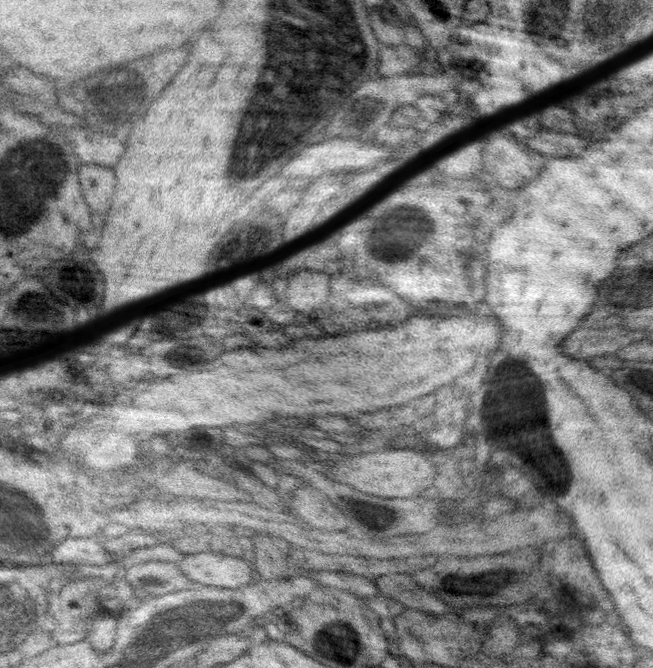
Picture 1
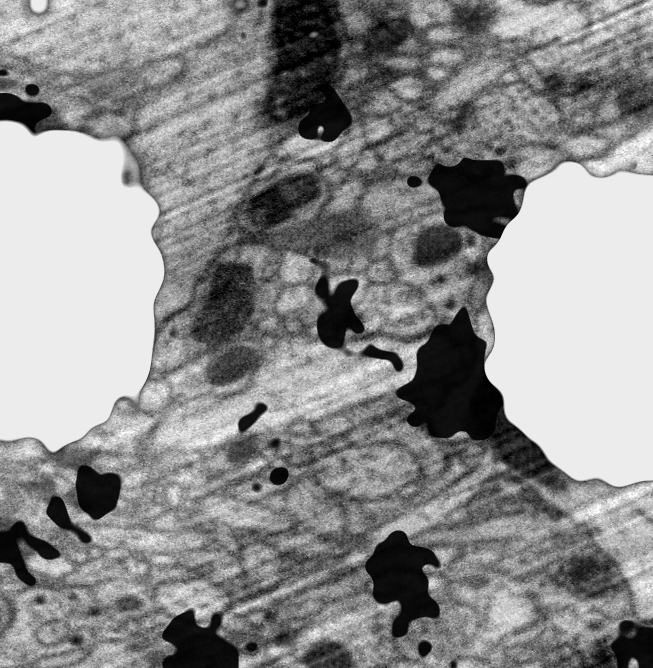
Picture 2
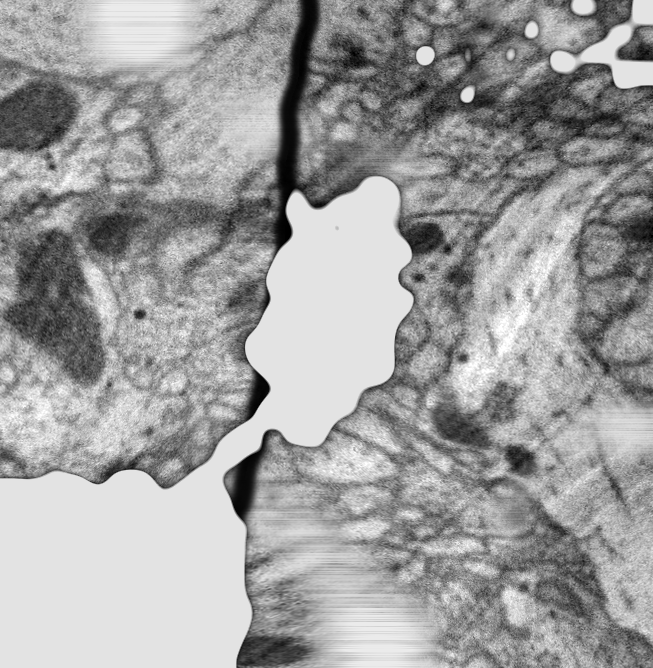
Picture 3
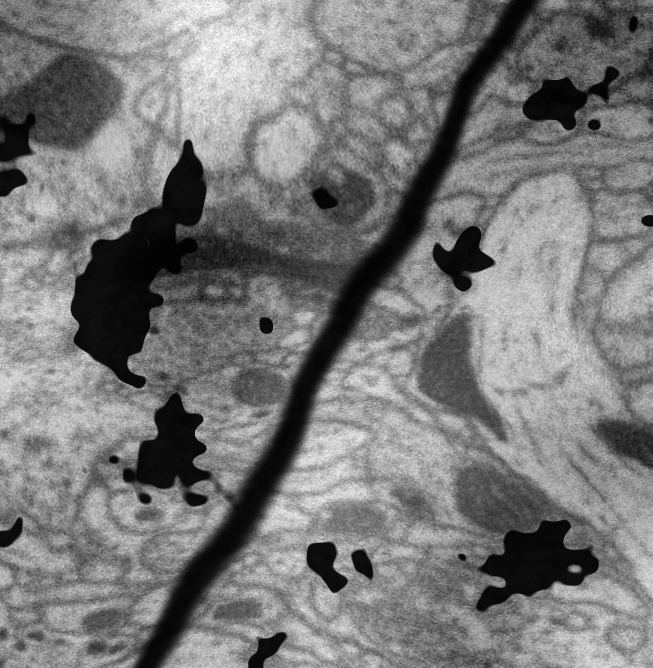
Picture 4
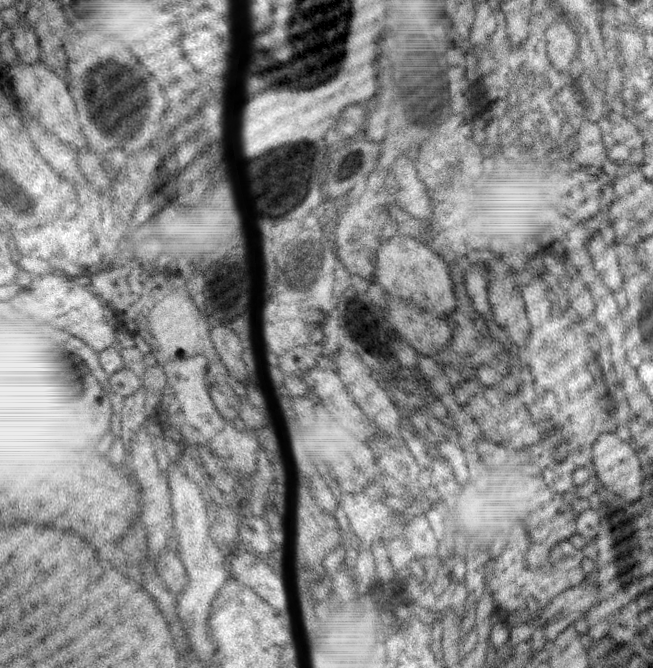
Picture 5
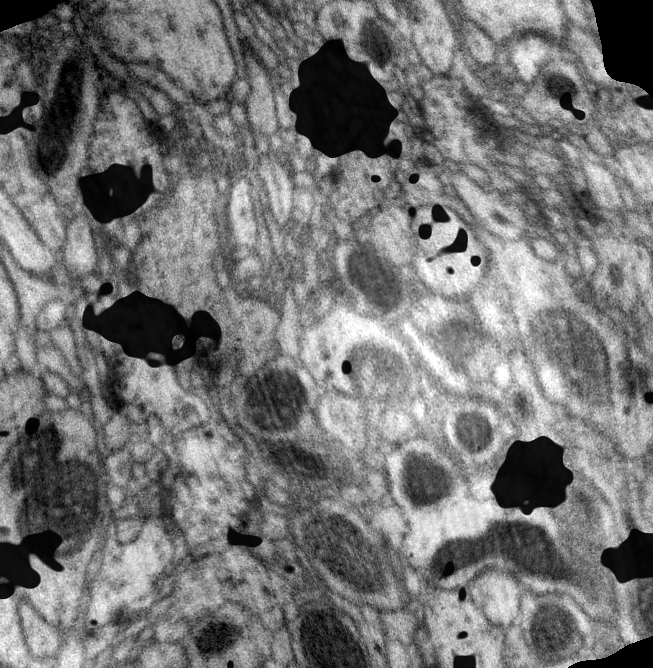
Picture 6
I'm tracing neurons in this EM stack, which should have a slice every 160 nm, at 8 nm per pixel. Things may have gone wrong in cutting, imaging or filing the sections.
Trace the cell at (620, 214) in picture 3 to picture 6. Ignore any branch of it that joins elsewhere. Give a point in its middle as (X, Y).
(331, 647)

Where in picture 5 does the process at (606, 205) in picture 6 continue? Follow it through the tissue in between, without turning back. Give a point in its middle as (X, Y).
(604, 257)

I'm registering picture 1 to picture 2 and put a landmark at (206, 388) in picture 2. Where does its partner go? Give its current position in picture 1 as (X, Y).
(168, 368)

